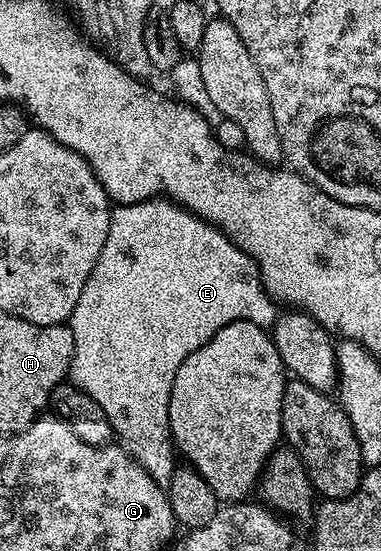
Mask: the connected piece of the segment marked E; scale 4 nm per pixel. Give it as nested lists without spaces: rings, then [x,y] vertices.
[[[154,199],[139,201],[130,205],[117,205],[109,215],[109,230],[107,243],[103,243],[103,251],[99,251],[99,259],[95,259],[95,267],[91,275],[87,275],[87,283],[83,283],[83,295],[79,295],[79,303],[75,303],[75,311],[69,316],[68,327],[73,332],[73,362],[69,364],[68,376],[72,384],[77,385],[99,407],[103,407],[103,415],[111,423],[116,440],[125,448],[136,461],[148,471],[159,483],[167,483],[173,477],[175,468],[175,449],[169,436],[169,404],[171,403],[171,383],[175,383],[175,371],[191,355],[191,351],[199,351],[203,343],[207,343],[227,323],[232,321],[250,321],[262,327],[272,326],[279,316],[278,302],[274,301],[265,291],[265,284],[261,282],[261,270],[253,258],[247,256],[243,250],[234,245],[226,234],[215,225],[209,224],[201,217],[194,215],[190,209],[176,205],[168,199]]]

